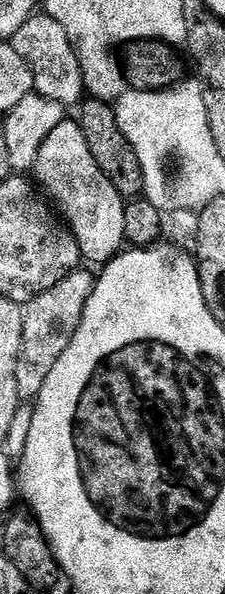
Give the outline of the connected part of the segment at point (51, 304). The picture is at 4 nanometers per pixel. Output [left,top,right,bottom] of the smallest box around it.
[17,267,96,399]

